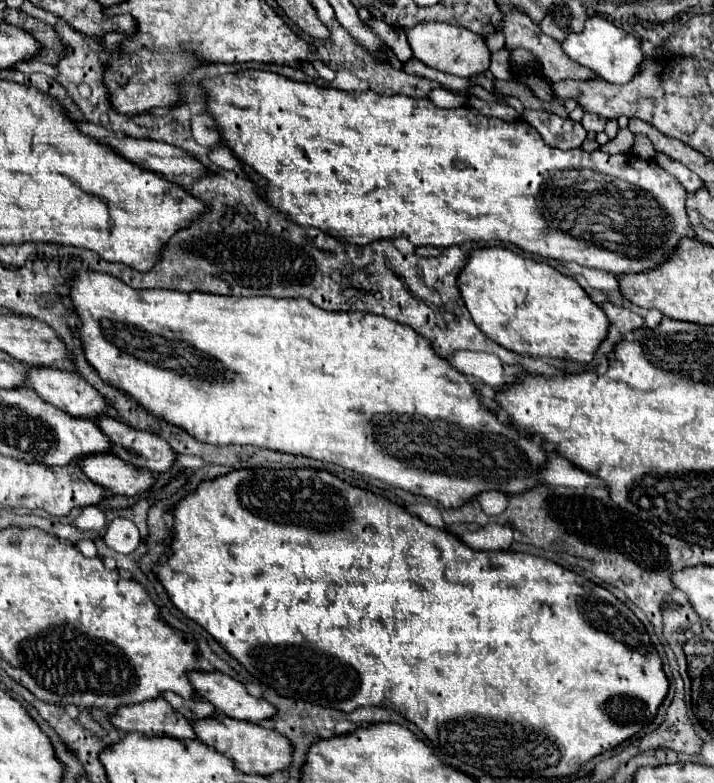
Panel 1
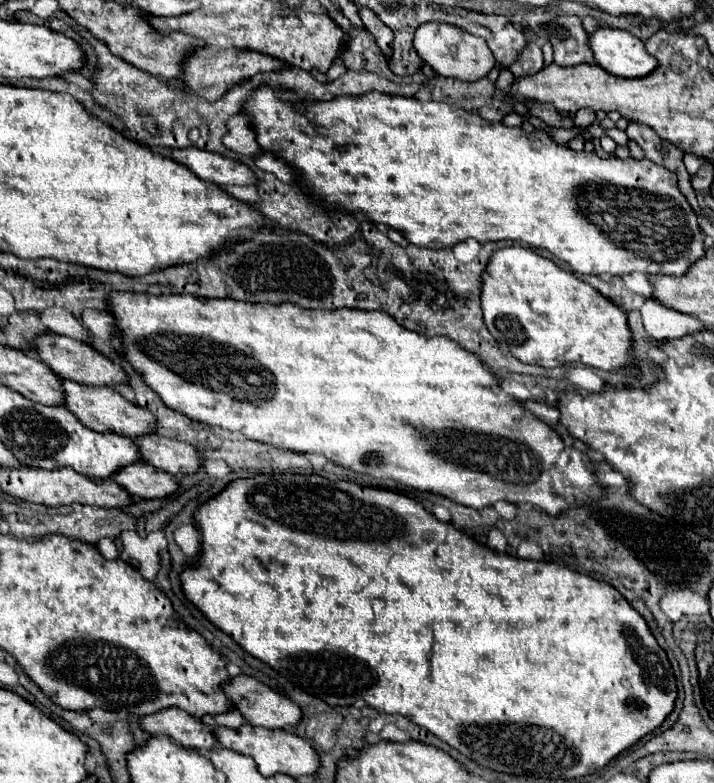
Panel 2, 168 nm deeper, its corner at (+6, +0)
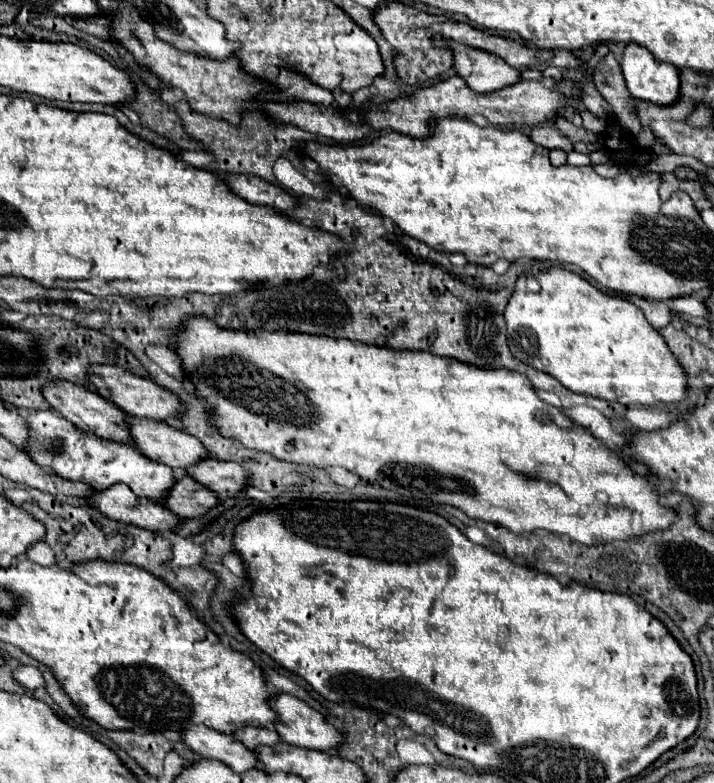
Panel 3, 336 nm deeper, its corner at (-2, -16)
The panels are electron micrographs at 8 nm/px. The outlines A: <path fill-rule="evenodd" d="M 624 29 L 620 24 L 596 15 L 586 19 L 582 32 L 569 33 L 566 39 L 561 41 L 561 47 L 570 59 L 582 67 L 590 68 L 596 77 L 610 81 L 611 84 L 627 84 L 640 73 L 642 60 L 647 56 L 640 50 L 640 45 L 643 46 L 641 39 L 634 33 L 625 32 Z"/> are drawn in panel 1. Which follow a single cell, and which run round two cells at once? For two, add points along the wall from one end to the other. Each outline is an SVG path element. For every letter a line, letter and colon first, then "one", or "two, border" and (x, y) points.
A: one

